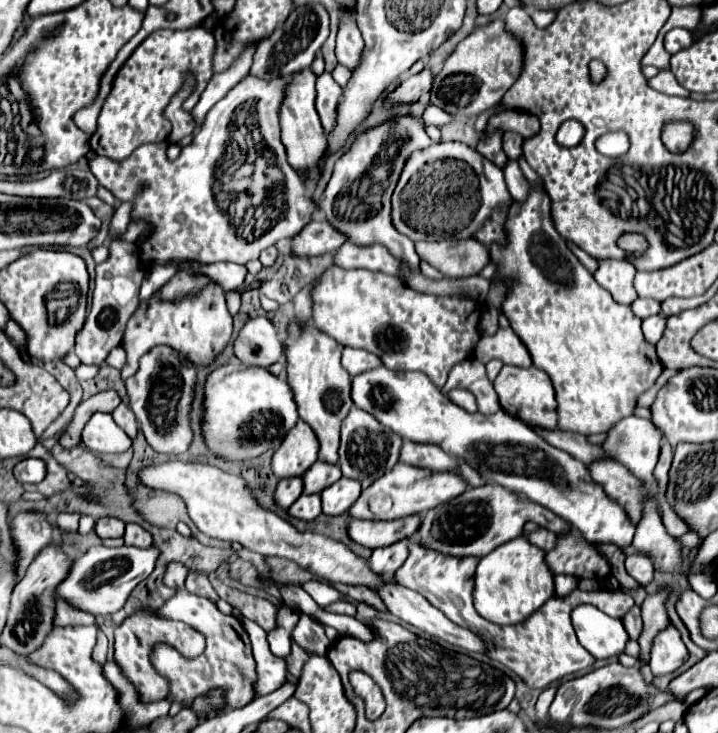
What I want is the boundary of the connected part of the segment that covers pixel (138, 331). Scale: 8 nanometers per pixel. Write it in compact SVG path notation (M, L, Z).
M207 285L201 293L189 295L177 303L159 303L155 295L143 301L133 317L127 323L123 333L123 349L127 353L127 365L121 369L121 377L127 379L137 373L139 359L157 345L169 345L179 351L185 359L189 359L197 369L209 367L215 357L227 347L233 333L233 317L225 305L225 293L219 285Z

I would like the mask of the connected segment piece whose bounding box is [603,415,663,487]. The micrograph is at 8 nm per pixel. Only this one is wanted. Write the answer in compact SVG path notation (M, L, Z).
M627 417L621 419L607 435L603 449L609 457L623 463L639 479L645 479L647 487L653 483L653 469L659 459L659 443L663 433L647 419Z

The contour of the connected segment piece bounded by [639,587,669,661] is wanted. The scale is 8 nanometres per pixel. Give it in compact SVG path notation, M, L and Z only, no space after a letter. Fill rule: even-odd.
M663 587L653 595L647 595L645 601L641 603L641 615L643 615L643 633L639 637L641 645L641 659L649 659L651 651L651 637L655 637L669 621L667 611L665 611L665 601L669 597L669 589Z

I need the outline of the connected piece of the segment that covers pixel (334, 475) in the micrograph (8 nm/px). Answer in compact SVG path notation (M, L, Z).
M317 461L303 475L303 483L305 483L303 493L307 493L307 495L309 493L321 493L329 485L333 485L339 477L341 477L339 465L331 465L331 463L325 463L325 461Z

